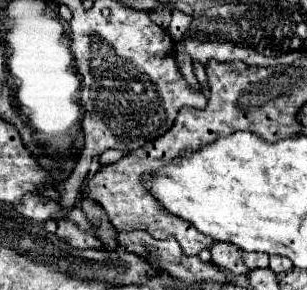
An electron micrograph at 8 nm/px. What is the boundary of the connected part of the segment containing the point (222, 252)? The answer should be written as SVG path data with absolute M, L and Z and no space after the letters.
M215 242L209 248L211 256L213 256L213 264L217 264L219 268L231 270L233 274L247 274L249 268L245 266L245 262L241 260L241 250L229 242Z

